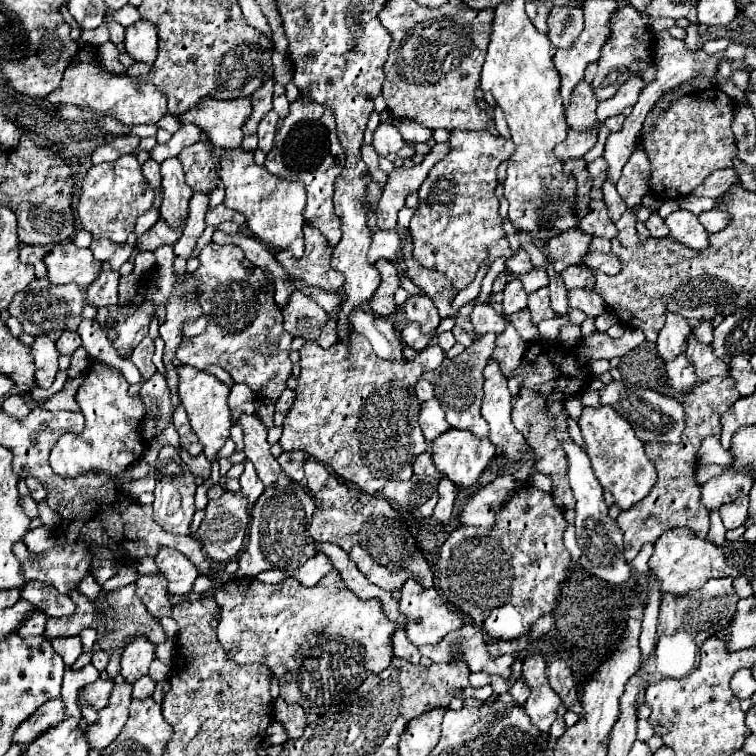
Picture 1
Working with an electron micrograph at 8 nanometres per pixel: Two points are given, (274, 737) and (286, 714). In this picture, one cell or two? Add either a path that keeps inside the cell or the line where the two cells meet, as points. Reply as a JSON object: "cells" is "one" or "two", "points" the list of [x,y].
{"cells":"two","points":[[274,721],[280,722],[283,725],[286,735],[289,735],[290,739]]}

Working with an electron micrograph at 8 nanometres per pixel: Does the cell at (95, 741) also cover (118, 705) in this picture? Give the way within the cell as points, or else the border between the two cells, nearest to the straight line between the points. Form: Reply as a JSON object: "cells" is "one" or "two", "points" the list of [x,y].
{"cells":"one","points":[[114,727]]}

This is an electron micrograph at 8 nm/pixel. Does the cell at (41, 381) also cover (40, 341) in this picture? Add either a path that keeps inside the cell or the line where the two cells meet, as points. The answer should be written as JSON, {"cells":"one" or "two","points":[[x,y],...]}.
{"cells":"one","points":[[47,373]]}

